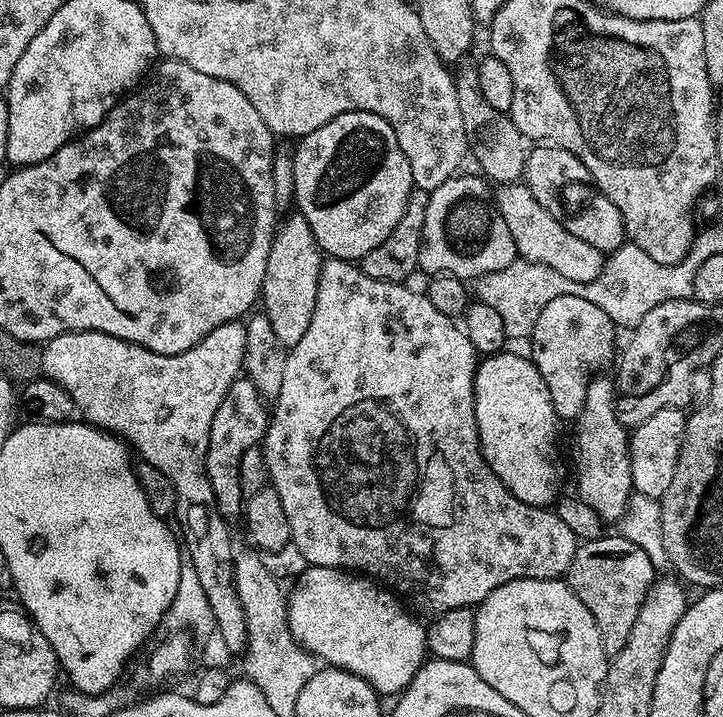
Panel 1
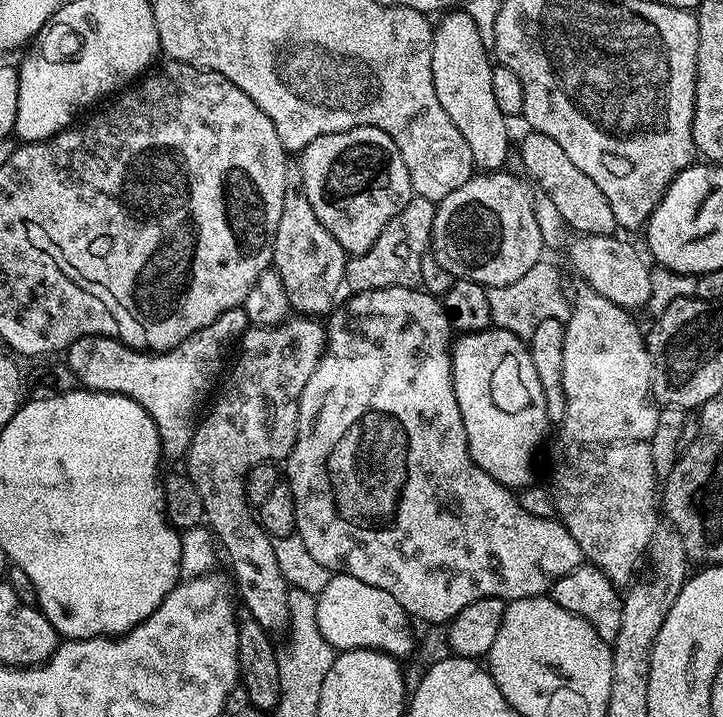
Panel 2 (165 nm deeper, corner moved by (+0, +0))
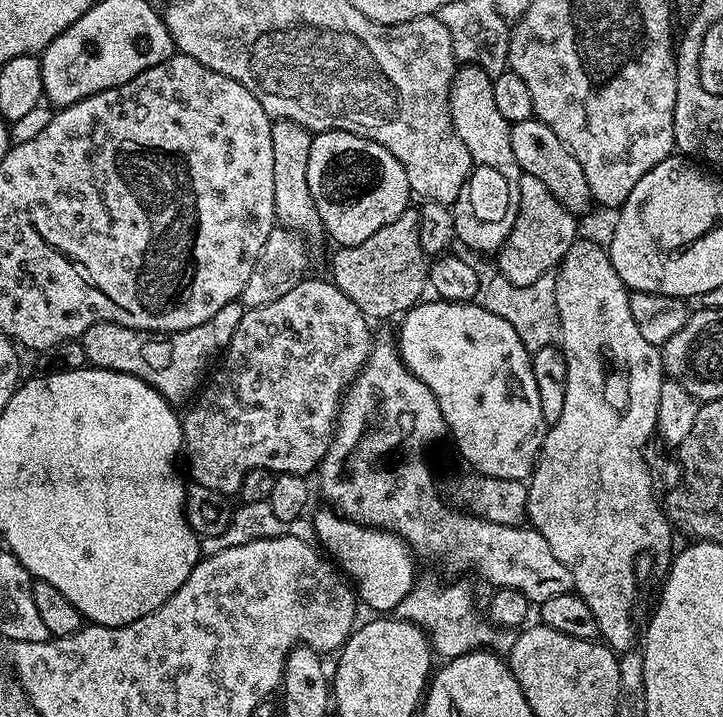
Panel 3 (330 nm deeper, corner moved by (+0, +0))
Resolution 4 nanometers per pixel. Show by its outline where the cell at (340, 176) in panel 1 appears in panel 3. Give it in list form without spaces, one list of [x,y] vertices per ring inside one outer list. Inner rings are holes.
[[[317,132],[313,135],[310,146],[310,166],[306,170],[306,182],[310,182],[310,194],[314,198],[314,206],[318,206],[318,218],[322,218],[325,233],[333,236],[340,246],[354,246],[358,242],[366,242],[370,234],[382,230],[382,226],[390,226],[398,214],[410,207],[414,193],[408,184],[406,170],[390,150],[386,150],[378,142],[367,140],[364,136],[355,136],[349,132]]]

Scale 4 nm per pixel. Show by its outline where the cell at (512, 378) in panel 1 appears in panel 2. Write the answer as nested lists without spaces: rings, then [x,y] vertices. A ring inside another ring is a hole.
[[[495,326],[481,332],[463,333],[452,346],[452,385],[454,386],[454,394],[458,398],[458,410],[462,414],[462,426],[466,426],[468,452],[474,458],[476,465],[482,470],[486,470],[486,474],[490,474],[490,478],[494,478],[499,484],[505,484],[513,490],[527,488],[534,480],[534,476],[532,476],[532,455],[535,454],[536,447],[539,446],[540,439],[544,436],[544,431],[549,431],[550,428],[546,418],[546,398],[542,394],[542,382],[538,382],[538,370],[534,370],[534,362],[530,353],[528,353],[527,343],[521,337],[515,336],[513,332]]]

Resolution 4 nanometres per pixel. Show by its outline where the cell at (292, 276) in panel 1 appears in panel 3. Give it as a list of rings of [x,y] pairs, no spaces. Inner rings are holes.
[[[272,120],[270,142],[274,142],[274,214],[277,225],[300,233],[305,241],[313,242],[325,235],[322,218],[318,218],[318,206],[310,194],[310,182],[306,182],[306,170],[310,166],[310,146],[313,133],[306,126],[289,120]]]

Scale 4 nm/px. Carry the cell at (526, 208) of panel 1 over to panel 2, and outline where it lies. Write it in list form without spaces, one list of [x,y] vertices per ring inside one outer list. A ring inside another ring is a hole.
[[[616,234],[610,236],[577,235],[576,241],[573,244],[571,241],[567,245],[568,260],[572,263],[573,270],[584,279],[581,281],[598,294],[602,294],[602,298],[614,302],[619,308],[643,309],[652,293],[653,269],[648,268],[649,261],[643,255],[640,257],[636,253],[634,245],[627,244],[618,237],[619,235]]]

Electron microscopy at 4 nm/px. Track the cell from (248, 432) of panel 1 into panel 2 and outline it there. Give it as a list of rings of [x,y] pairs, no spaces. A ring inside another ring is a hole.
[[[292,314],[281,324],[269,328],[249,326],[238,341],[240,353],[236,356],[236,365],[233,366],[220,397],[216,401],[211,401],[212,409],[210,404],[197,423],[196,433],[186,453],[186,473],[201,495],[203,519],[207,527],[211,528],[223,555],[225,552],[232,563],[232,576],[240,587],[239,603],[244,603],[248,607],[247,615],[256,620],[258,626],[262,626],[269,634],[277,634],[276,632],[282,630],[284,632],[289,627],[287,596],[290,585],[278,566],[272,537],[260,525],[253,505],[249,504],[246,498],[244,483],[248,471],[254,466],[287,461],[289,454],[292,453],[298,430],[298,402],[302,398],[302,386],[306,386],[310,374],[314,374],[314,366],[318,366],[325,343],[325,325],[311,316]]]

